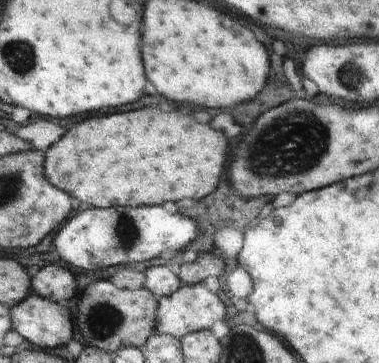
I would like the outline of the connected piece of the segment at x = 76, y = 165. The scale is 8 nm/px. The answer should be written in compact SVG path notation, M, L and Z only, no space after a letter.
M143 107L125 113L99 115L99 119L89 117L69 129L47 153L49 181L57 181L61 189L69 189L69 193L93 207L109 207L111 201L119 201L119 205L161 205L185 197L203 199L217 189L227 159L227 137L211 125L195 121L189 113L161 113L153 107Z

